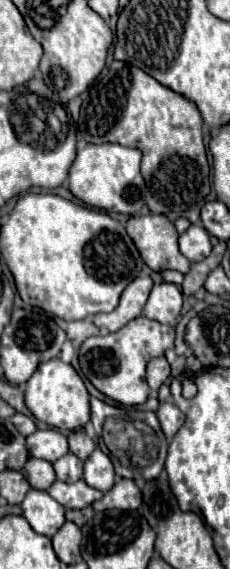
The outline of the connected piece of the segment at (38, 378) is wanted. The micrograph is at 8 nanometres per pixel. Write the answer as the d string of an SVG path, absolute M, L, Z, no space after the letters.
M56 359L44 361L38 365L34 375L26 381L26 407L32 411L36 419L42 423L60 429L60 431L72 431L72 429L82 429L90 421L90 395L86 391L84 381L76 373L76 369L70 363Z

